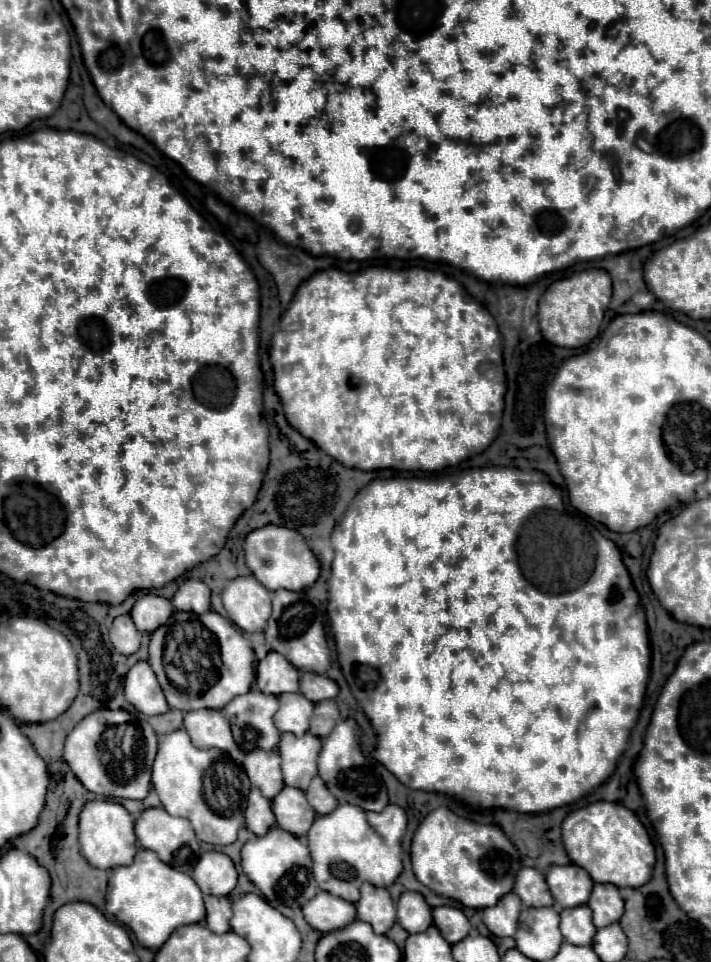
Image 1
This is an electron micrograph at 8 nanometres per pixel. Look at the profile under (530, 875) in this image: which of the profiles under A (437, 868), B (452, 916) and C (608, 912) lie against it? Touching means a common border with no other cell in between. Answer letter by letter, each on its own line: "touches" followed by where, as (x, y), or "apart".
A: touches (515, 877)
B: apart
C: apart

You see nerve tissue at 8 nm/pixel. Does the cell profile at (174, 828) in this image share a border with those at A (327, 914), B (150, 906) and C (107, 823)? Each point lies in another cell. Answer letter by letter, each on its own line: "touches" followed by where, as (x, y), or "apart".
A: apart
B: touches (169, 864)
C: touches (134, 827)

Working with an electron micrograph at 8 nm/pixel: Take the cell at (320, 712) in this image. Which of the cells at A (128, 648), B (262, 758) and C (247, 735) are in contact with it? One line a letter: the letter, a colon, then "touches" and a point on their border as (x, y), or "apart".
A: apart
B: apart
C: apart

